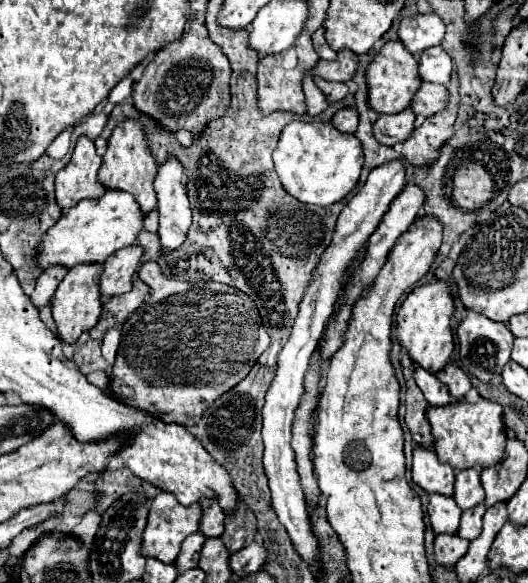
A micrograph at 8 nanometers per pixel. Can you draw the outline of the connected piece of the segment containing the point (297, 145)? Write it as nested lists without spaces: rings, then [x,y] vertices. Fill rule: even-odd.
[[[343,106],[335,112],[331,122],[291,122],[281,132],[279,144],[273,152],[275,170],[283,188],[299,202],[331,206],[343,200],[359,182],[363,168],[363,148],[355,134],[347,134],[357,130],[359,114],[355,108]]]

